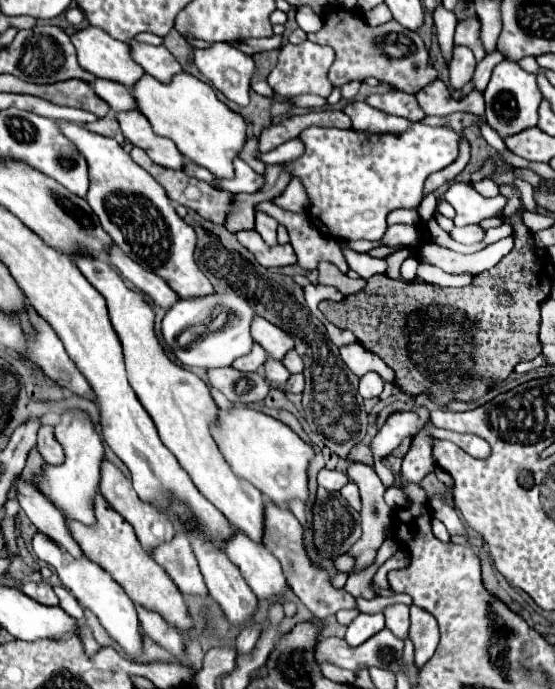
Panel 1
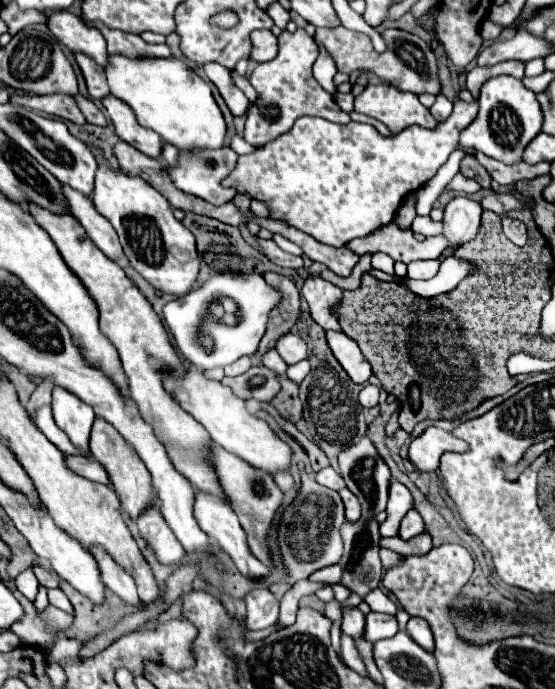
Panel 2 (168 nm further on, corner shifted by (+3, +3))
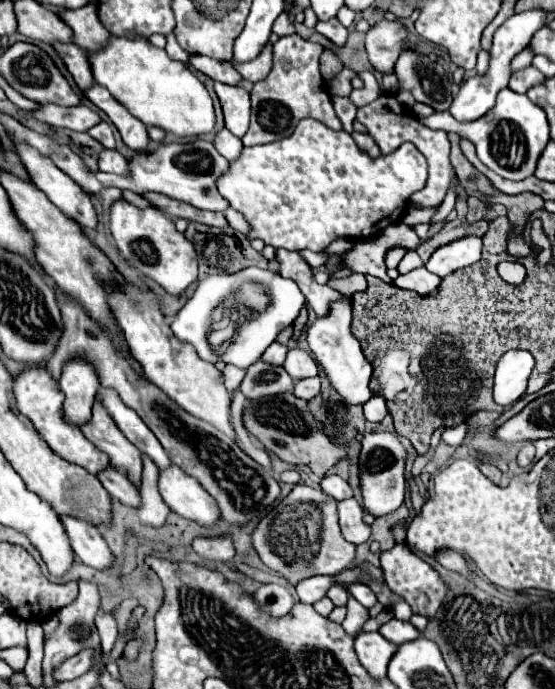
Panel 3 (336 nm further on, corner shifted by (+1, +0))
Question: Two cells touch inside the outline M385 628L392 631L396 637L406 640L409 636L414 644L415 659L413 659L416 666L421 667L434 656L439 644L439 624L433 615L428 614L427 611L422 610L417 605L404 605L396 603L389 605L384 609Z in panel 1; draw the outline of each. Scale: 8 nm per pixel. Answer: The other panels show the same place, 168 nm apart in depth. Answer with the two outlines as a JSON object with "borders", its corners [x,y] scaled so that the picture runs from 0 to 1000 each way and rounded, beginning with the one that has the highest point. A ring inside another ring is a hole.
{"borders":[[[[714,875],[692,884],[694,911],[706,916],[714,925],[732,929],[739,914],[737,880]]],[[[751,878],[737,880],[737,925],[746,935],[750,967],[759,968],[782,952],[791,935],[791,906],[780,893]]]]}

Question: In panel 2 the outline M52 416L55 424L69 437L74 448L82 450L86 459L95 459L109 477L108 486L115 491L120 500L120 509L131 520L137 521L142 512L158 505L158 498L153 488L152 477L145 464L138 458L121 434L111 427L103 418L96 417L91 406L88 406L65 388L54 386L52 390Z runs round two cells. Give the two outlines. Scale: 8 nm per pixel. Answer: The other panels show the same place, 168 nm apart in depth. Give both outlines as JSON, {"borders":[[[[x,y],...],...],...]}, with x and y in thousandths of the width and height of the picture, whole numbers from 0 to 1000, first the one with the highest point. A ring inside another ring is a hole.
{"borders":[[[[108,560],[94,566],[92,589],[99,615],[124,634],[133,650],[146,652],[155,666],[166,666],[160,640],[173,608],[168,592]]],[[[173,605],[164,623],[160,640],[162,660],[175,668],[196,692],[195,705],[207,713],[216,726],[216,739],[236,755],[247,756],[256,743],[285,733],[285,723],[276,708],[274,692],[261,673],[249,665],[218,630],[186,607]]]]}

